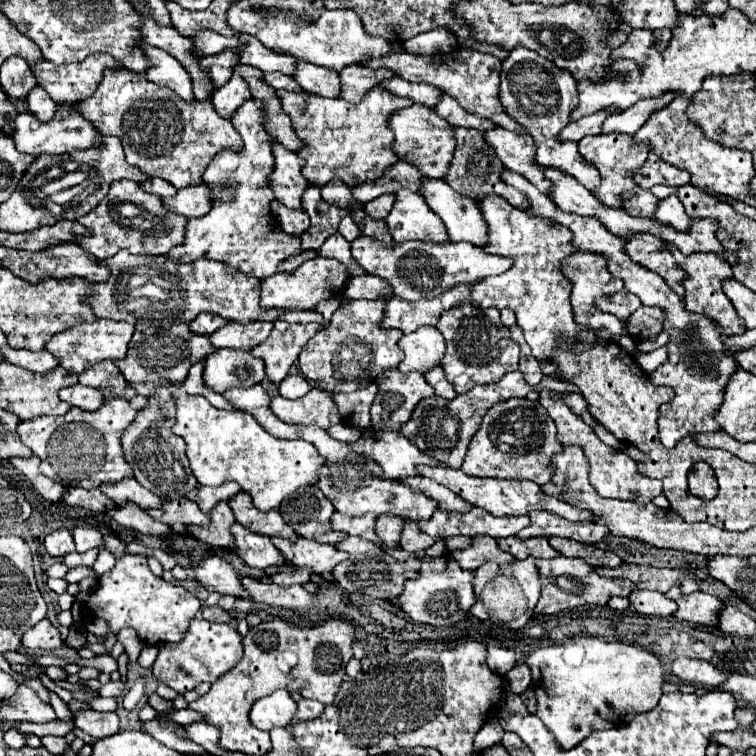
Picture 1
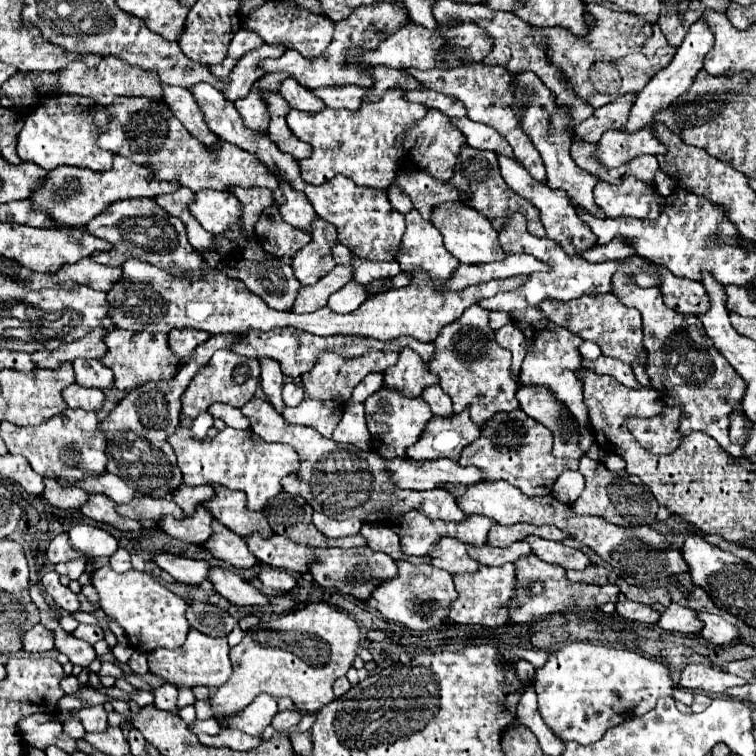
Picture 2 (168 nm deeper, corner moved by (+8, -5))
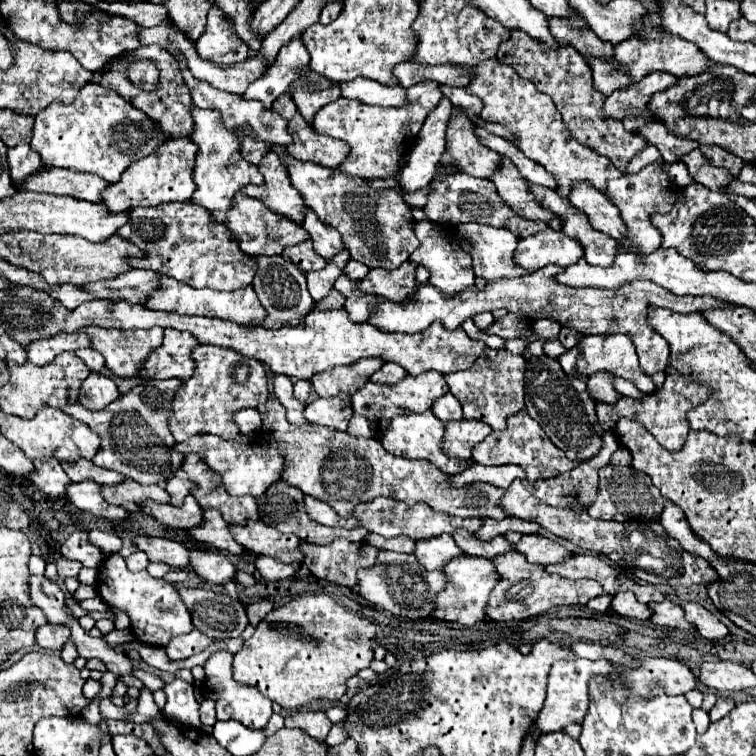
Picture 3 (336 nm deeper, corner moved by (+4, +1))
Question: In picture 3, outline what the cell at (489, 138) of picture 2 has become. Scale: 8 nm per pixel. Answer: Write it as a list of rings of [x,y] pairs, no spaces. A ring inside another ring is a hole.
[[[476,127],[476,135],[480,137],[480,143],[482,145],[486,145],[488,149],[492,149],[492,151],[508,157],[520,169],[520,173],[528,181],[532,181],[536,185],[542,185],[542,187],[548,187],[548,189],[556,189],[556,185],[558,185],[556,179],[542,165],[530,161],[516,145],[512,145],[510,141],[504,141],[502,137],[496,137],[496,135],[488,133],[486,129],[480,129],[480,127]]]

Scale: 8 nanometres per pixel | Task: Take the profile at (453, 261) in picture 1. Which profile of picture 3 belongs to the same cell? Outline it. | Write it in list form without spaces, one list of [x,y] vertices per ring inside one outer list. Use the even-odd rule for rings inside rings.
[[[546,227],[544,231],[520,239],[516,249],[516,263],[524,269],[542,269],[544,265],[574,265],[584,257],[584,249],[572,237],[566,237],[562,231]]]

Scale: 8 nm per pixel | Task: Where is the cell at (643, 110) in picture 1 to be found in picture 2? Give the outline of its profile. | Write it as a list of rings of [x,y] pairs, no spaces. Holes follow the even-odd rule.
[[[704,21],[692,23],[690,29],[688,29],[688,33],[686,33],[686,37],[684,37],[684,41],[682,41],[682,45],[678,47],[674,59],[670,61],[670,65],[664,67],[660,73],[656,73],[656,75],[648,81],[648,85],[636,95],[636,103],[632,105],[630,117],[628,117],[626,125],[622,127],[622,131],[626,131],[626,133],[640,131],[642,127],[646,127],[646,125],[650,125],[650,123],[654,121],[654,115],[656,115],[656,113],[668,109],[680,95],[684,95],[684,93],[690,89],[690,85],[692,85],[694,77],[698,75],[698,71],[702,69],[704,55],[712,49],[712,43],[714,43],[712,31],[708,31],[706,23],[704,23]]]

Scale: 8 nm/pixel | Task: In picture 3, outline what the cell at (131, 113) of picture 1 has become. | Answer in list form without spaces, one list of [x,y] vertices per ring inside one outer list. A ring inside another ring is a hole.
[[[270,151],[264,155],[260,163],[260,171],[264,175],[264,185],[248,185],[242,189],[244,195],[260,199],[270,211],[302,225],[304,221],[304,197],[292,187],[288,165],[278,157],[278,153]]]

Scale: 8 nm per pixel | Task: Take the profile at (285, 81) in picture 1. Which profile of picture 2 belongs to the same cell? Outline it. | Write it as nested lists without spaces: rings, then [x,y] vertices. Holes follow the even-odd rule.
[[[284,79],[280,83],[278,93],[290,103],[292,109],[300,109],[300,111],[320,111],[324,107],[324,103],[320,103],[320,99],[316,99],[310,89],[300,87],[300,83],[296,83],[294,79]]]

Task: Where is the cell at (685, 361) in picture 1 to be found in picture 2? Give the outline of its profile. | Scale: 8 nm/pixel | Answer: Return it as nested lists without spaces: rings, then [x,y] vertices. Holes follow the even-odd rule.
[[[622,271],[614,273],[612,277],[612,293],[628,307],[636,307],[642,315],[642,325],[644,325],[644,347],[648,349],[648,367],[646,373],[650,377],[650,383],[654,389],[658,389],[662,393],[662,399],[668,407],[680,407],[682,415],[680,415],[680,425],[678,425],[678,433],[680,435],[690,435],[692,431],[702,431],[706,435],[710,435],[712,439],[718,441],[718,445],[728,451],[732,457],[740,457],[740,445],[730,443],[728,439],[728,415],[734,411],[736,403],[742,401],[744,395],[744,381],[740,379],[740,375],[736,375],[736,371],[732,371],[732,365],[728,365],[724,361],[724,357],[720,355],[720,351],[716,351],[712,339],[706,335],[700,319],[696,315],[684,315],[678,313],[670,307],[664,305],[662,301],[662,293],[656,287],[640,287],[634,283],[632,275],[626,275]]]

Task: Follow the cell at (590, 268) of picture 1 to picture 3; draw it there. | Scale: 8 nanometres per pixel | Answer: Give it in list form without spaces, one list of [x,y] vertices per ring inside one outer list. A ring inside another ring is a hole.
[[[652,163],[644,167],[636,175],[624,175],[620,179],[614,179],[608,183],[608,197],[612,203],[618,205],[624,223],[628,225],[628,245],[632,245],[640,253],[652,253],[660,247],[662,235],[658,229],[650,223],[650,217],[654,213],[665,214],[670,212],[672,205],[678,199],[678,185],[670,181],[668,167],[664,163]]]

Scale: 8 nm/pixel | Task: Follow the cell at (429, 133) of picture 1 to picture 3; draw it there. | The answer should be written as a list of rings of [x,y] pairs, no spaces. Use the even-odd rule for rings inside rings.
[[[456,113],[450,119],[446,131],[446,143],[448,149],[440,159],[442,167],[454,163],[458,171],[464,171],[472,177],[490,179],[502,163],[502,157],[498,157],[496,151],[484,147],[478,141],[474,133],[474,125],[468,117],[464,117],[464,113]]]

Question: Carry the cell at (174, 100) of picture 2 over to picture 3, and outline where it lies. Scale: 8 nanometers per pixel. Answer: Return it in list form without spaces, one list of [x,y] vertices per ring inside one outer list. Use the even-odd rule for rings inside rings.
[[[194,107],[192,117],[196,123],[192,141],[200,147],[198,157],[196,157],[196,167],[194,167],[194,181],[198,187],[196,187],[196,193],[192,195],[192,203],[200,205],[208,211],[226,211],[232,207],[234,197],[242,191],[244,185],[262,185],[264,177],[256,165],[250,165],[244,159],[234,165],[228,165],[230,155],[234,151],[240,151],[240,145],[236,145],[236,137],[232,137],[232,133],[228,133],[228,129],[224,129],[218,109],[202,111],[202,109]]]

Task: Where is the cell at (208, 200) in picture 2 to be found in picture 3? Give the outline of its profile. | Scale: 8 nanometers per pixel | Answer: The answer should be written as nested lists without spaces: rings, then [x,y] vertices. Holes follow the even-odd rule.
[[[240,193],[240,197],[236,197],[232,209],[212,213],[212,217],[232,231],[232,235],[236,237],[240,249],[248,255],[280,255],[282,249],[286,249],[290,245],[298,245],[298,243],[310,239],[308,233],[304,233],[302,227],[296,227],[292,221],[272,213],[258,199],[252,199],[252,197],[242,195],[242,193]]]

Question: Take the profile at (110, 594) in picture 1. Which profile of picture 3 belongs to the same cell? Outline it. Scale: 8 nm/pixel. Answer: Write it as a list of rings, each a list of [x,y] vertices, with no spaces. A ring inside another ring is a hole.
[[[114,553],[102,561],[102,565],[98,569],[96,589],[110,607],[118,607],[130,615],[132,633],[136,635],[138,641],[142,641],[146,645],[166,647],[172,637],[190,633],[194,629],[190,615],[176,593],[176,587],[166,583],[164,579],[150,577],[148,571],[140,571],[140,573],[128,571],[124,557],[118,553]]]

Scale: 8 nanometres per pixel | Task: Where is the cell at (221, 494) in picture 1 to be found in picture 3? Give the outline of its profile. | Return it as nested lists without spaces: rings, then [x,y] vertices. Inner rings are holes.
[[[178,469],[166,483],[166,491],[170,495],[172,505],[180,505],[180,501],[184,501],[184,497],[190,493],[190,489],[192,489],[192,481],[186,477],[186,473],[182,469]]]

